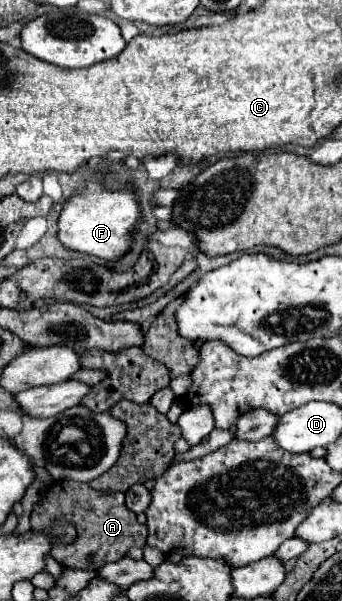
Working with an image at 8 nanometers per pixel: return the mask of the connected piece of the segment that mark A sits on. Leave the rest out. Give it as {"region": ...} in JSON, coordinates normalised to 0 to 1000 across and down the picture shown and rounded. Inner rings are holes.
{"region":[[[178,799],[155,802],[143,819],[102,839],[91,852],[91,879],[126,882],[149,872],[149,865],[184,862],[225,875],[225,899],[202,908],[184,908],[178,902],[161,902],[155,928],[196,942],[196,945],[254,945],[254,942],[301,942],[313,935],[336,935],[360,928],[377,912],[401,908],[418,912],[430,899],[430,882],[418,872],[401,872],[401,859],[365,845],[365,825],[360,822],[307,822],[278,819],[266,809],[243,802],[213,799]],[[278,922],[284,938],[266,938],[260,925]]]}

